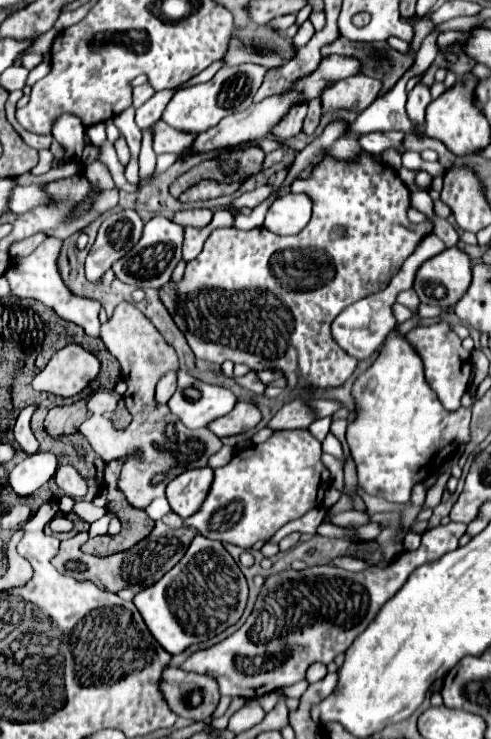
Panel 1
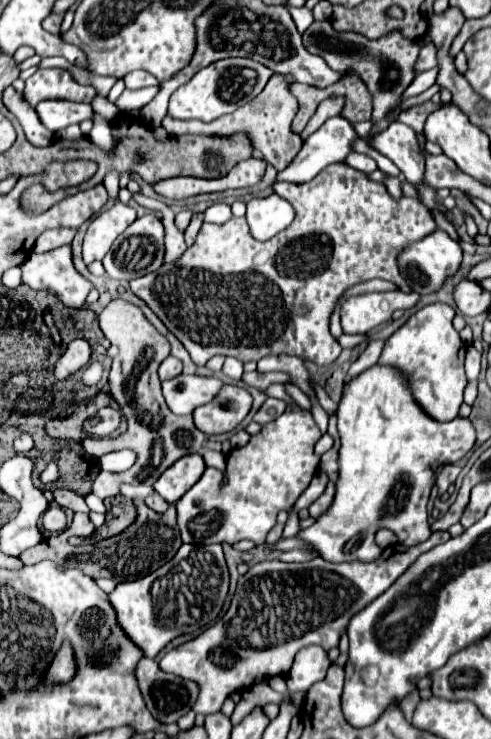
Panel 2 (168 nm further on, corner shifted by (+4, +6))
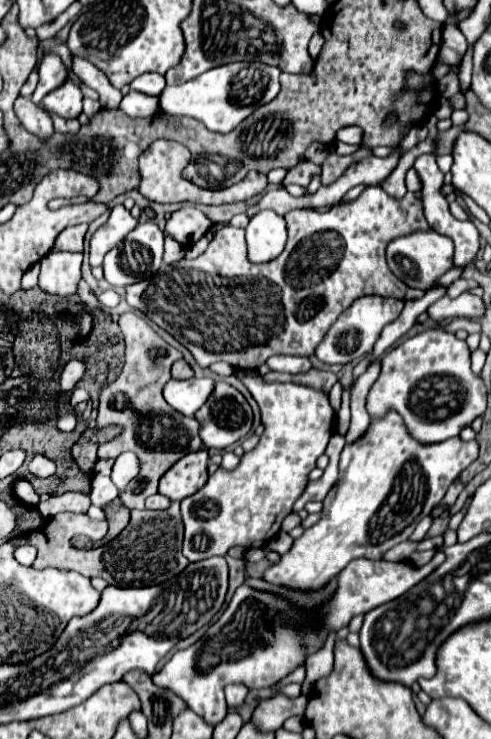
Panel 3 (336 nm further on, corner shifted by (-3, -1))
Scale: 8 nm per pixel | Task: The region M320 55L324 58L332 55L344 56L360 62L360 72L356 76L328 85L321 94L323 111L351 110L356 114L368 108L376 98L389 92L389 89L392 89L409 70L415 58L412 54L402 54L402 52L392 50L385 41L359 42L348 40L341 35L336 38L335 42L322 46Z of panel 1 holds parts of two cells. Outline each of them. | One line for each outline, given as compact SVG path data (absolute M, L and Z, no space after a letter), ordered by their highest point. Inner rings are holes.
M341 35L335 42L322 46L320 55L324 58L337 55L358 60L359 74L376 78L382 83L379 96L389 92L401 80L415 58L412 54L392 50L385 41L359 42Z
M356 74L328 85L321 94L323 111L351 110L356 114L365 110L379 97L382 83L376 78Z

